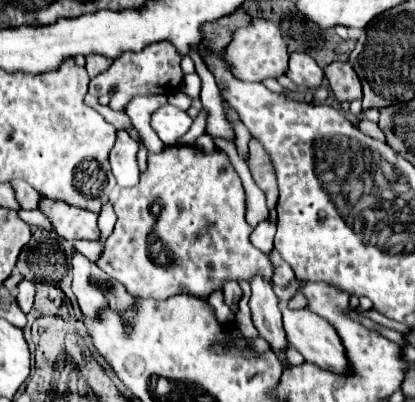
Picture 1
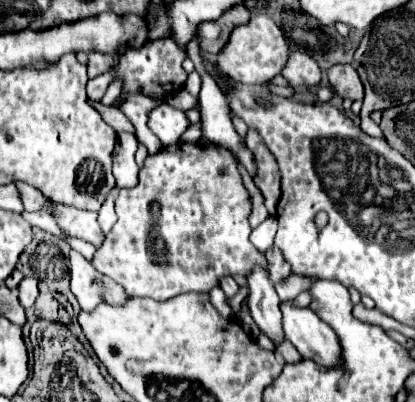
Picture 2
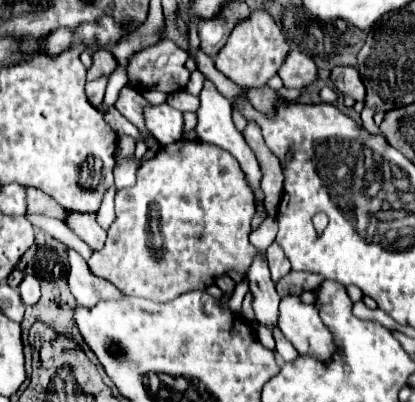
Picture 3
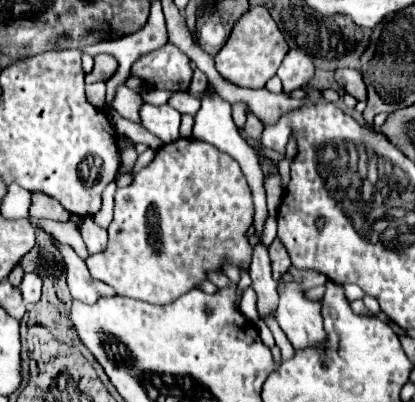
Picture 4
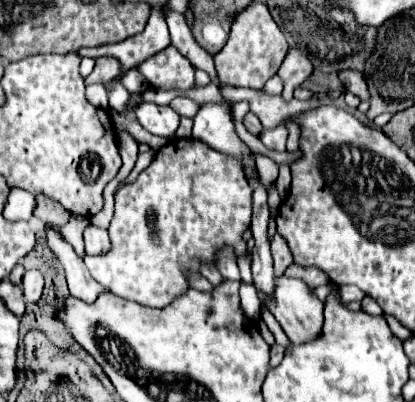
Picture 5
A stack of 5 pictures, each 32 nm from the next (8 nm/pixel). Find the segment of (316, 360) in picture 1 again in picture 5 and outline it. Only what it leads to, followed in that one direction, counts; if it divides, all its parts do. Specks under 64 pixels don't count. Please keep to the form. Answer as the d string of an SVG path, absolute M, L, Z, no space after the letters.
M278 276L274 278L274 292L272 296L268 294L260 294L260 300L266 304L266 308L274 314L274 318L280 322L282 330L286 332L286 336L292 340L292 342L304 342L304 340L310 340L318 330L320 330L320 324L322 324L322 310L324 310L324 304L312 294L312 288L308 284L304 284L302 280L298 278L288 278L288 276Z

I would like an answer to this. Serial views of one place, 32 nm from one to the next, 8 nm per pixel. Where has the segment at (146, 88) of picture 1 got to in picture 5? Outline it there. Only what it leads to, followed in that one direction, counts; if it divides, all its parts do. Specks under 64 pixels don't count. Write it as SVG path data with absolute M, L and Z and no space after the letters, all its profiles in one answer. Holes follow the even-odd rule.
M168 46L166 50L150 56L142 64L138 64L138 70L152 86L162 90L190 90L196 86L194 68L174 46ZM92 84L92 86L86 86L86 96L88 96L88 102L92 102L92 106L98 106L98 108L106 108L106 88L104 84Z

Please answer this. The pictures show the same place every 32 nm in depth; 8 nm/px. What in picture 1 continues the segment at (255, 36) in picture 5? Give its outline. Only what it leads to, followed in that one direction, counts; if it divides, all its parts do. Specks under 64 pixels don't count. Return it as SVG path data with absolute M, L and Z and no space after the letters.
M252 18L252 22L244 28L238 28L232 36L232 42L220 54L220 58L228 64L230 72L244 82L262 82L266 78L282 76L288 68L288 48L278 30L278 26L268 18Z

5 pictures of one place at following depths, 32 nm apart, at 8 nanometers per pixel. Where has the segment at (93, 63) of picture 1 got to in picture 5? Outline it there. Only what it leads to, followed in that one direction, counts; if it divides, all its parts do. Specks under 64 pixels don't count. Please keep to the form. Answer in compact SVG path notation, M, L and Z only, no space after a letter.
M111 56L96 58L96 66L94 66L92 74L86 78L86 84L96 84L96 82L108 84L108 82L120 78L120 70L122 70L120 60Z

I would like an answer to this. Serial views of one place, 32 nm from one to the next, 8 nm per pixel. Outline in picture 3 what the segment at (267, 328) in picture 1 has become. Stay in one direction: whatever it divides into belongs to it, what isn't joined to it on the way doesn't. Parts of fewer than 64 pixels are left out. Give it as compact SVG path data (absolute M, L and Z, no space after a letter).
M258 250L254 256L254 262L248 270L250 290L254 294L254 312L256 320L268 328L276 324L276 308L280 302L280 296L276 292L276 284L270 278L270 268L266 260L266 252Z

